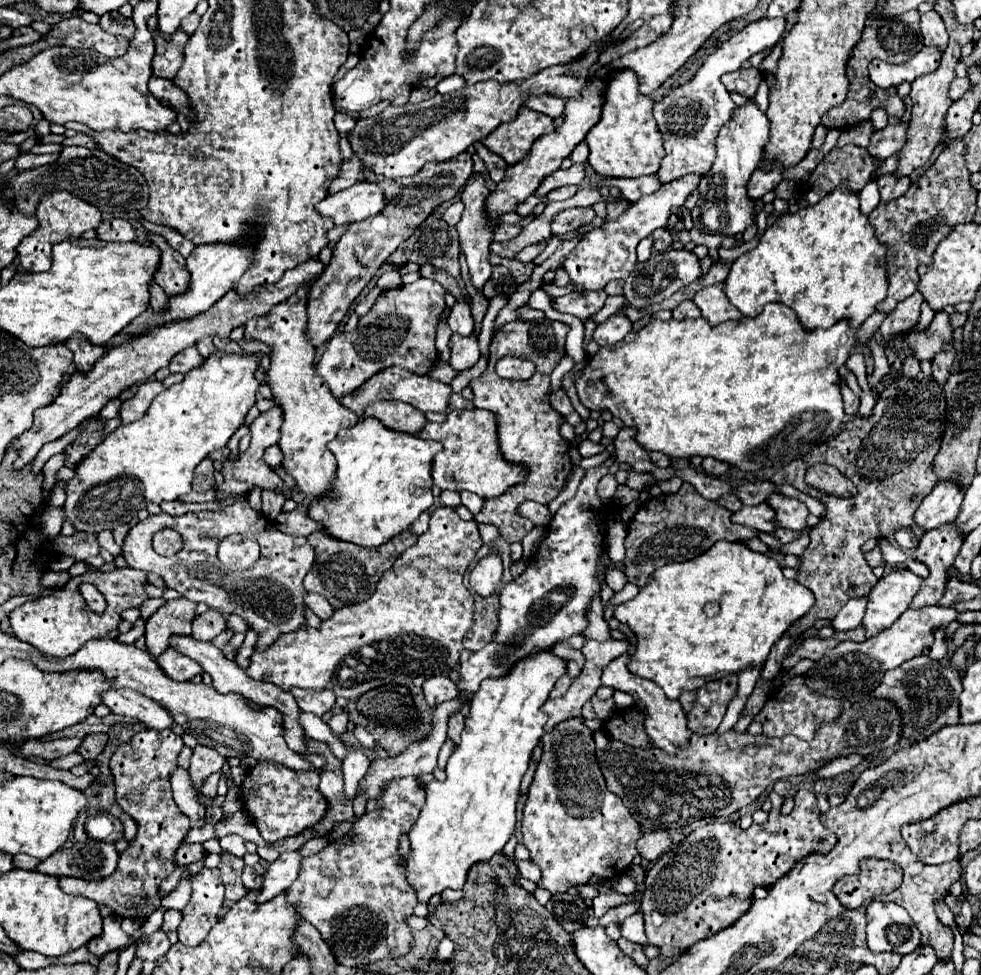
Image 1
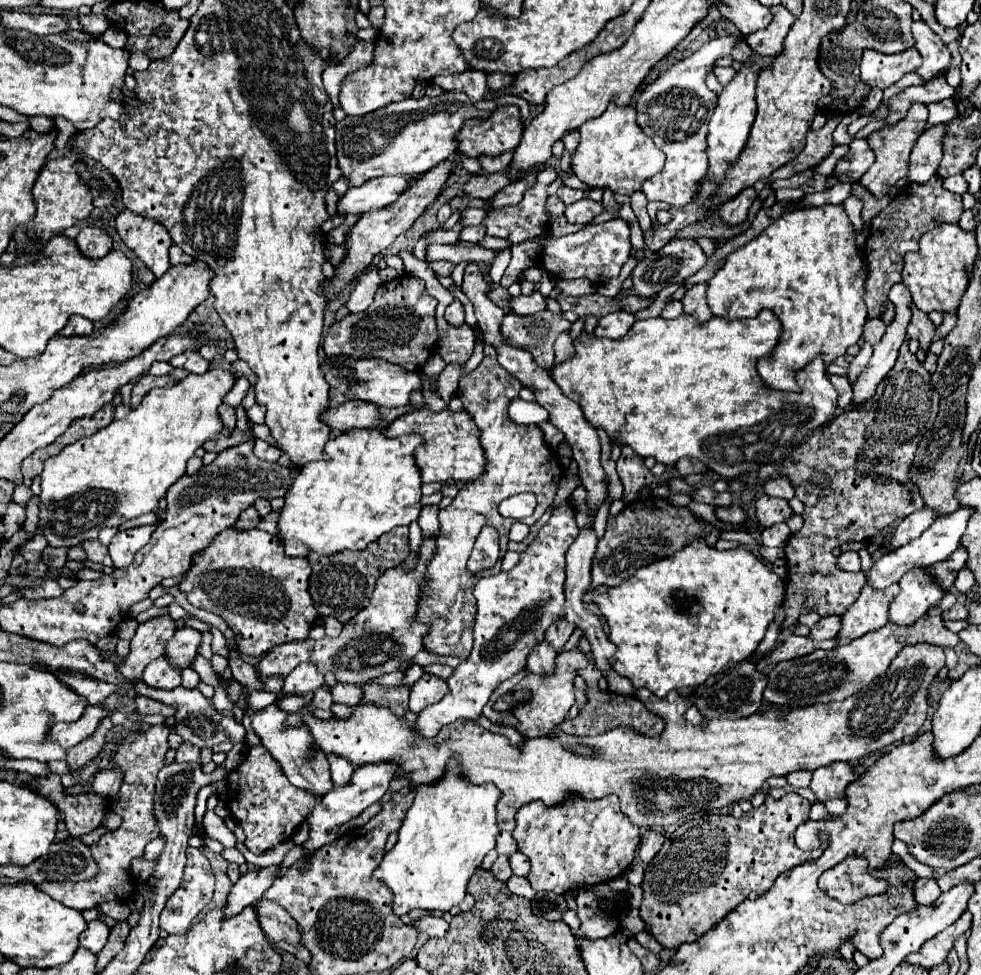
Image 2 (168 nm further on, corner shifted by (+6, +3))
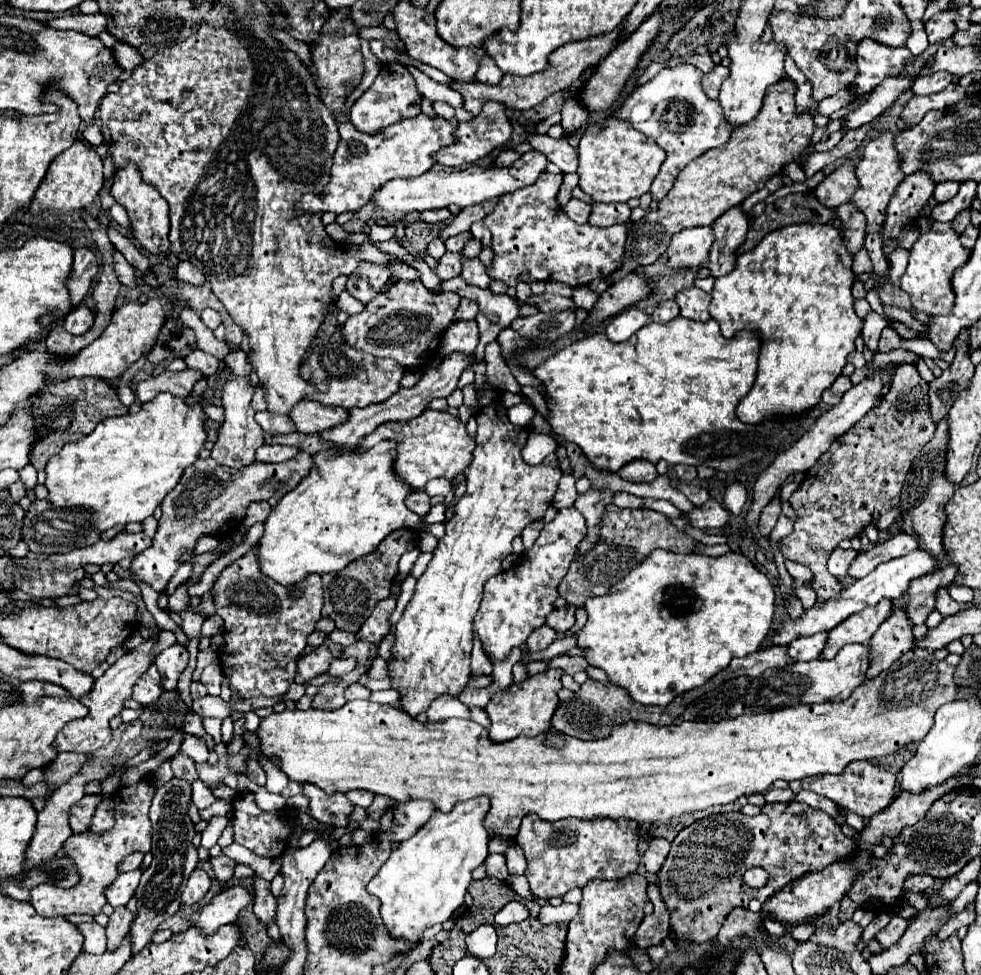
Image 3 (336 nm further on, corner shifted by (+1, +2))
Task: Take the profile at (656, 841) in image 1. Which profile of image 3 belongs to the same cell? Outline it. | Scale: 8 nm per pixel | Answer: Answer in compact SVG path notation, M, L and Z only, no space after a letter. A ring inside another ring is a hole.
M652 838L650 844L648 844L648 850L642 856L646 872L656 874L662 868L662 862L666 860L668 850L670 850L670 842L668 840L664 840L664 838Z

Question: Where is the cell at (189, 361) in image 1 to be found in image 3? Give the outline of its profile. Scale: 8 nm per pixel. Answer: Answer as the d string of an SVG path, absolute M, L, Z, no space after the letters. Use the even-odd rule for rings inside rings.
M196 348L194 352L190 352L184 362L188 364L188 368L198 370L198 372L202 372L204 376L212 376L212 374L216 374L216 370L220 368L220 360L214 358L212 354L200 350L200 348Z

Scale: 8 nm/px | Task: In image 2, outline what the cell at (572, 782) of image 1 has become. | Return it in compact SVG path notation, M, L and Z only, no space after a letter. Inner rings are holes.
M615 795L591 803L571 797L553 809L547 809L541 801L533 801L523 805L515 817L517 827L513 839L519 851L531 861L527 881L535 891L563 895L581 887L607 883L633 863L639 845L639 827L621 813Z

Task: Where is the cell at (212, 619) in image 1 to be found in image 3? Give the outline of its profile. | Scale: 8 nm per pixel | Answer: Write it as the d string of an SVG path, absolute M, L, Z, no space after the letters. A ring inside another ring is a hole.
M176 642L172 646L168 646L158 658L156 658L156 666L158 666L158 672L162 674L162 686L164 690L176 690L176 684L178 684L178 678L180 674L186 670L188 666L188 660L190 660L190 652L184 644Z

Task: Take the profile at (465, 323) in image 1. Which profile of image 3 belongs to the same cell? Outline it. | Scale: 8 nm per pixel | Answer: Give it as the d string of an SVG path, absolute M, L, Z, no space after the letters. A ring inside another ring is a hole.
M462 298L458 310L456 310L456 320L474 320L478 314L478 304L470 302L468 298Z

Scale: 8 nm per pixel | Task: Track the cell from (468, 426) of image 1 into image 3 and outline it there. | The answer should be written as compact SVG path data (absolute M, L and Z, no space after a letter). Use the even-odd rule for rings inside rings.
M430 408L408 422L384 422L372 434L368 434L358 448L368 450L380 440L398 440L398 456L394 466L396 474L416 490L422 490L430 480L436 478L454 480L470 466L474 458L472 452L476 448L476 440L466 432L466 424L458 416Z

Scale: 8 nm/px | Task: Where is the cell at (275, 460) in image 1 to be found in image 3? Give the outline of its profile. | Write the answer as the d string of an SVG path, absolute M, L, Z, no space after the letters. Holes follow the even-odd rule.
M260 446L256 450L256 460L260 462L286 462L298 454L296 446Z

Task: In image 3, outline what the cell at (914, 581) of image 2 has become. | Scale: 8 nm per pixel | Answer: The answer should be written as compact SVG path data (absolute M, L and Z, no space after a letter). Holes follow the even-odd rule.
M896 608L896 610L890 614L890 618L886 618L886 620L882 622L882 626L876 630L872 642L868 642L868 644L872 646L872 654L870 654L870 660L872 660L872 662L870 662L870 674L868 674L868 678L878 676L882 670L888 670L894 660L898 660L902 654L906 654L906 652L914 646L912 626L914 626L914 624L910 622L906 608Z

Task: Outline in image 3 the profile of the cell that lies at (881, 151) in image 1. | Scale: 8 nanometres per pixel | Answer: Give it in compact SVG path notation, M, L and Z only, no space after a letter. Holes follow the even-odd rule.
M846 158L846 162L842 166L838 166L832 174L828 174L816 186L814 194L824 206L838 208L842 202L848 202L854 196L856 188L858 188L856 162L852 158Z

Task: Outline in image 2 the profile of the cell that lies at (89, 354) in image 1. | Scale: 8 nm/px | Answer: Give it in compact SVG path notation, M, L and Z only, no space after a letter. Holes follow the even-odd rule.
M73 317L69 319L69 323L65 325L65 329L61 329L63 337L71 337L71 335L91 335L93 333L93 323L89 319L83 317Z

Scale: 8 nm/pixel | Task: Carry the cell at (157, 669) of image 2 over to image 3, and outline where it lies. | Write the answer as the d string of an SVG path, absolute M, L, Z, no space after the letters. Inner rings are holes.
M150 666L150 670L146 670L146 674L142 674L142 678L136 682L134 698L140 704L154 704L160 700L162 692L164 692L162 676L160 676L156 666Z

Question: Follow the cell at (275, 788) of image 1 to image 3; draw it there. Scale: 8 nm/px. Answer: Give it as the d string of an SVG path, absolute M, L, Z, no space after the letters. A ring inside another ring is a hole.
M242 792L240 796L236 796L232 806L234 806L234 840L238 844L250 848L258 856L268 856L268 858L276 858L284 852L282 846L286 846L290 840L292 824L286 818L280 818L278 810L266 812L258 808L252 792Z

